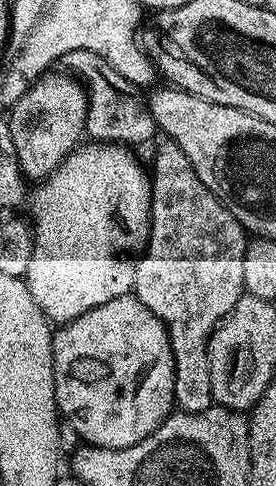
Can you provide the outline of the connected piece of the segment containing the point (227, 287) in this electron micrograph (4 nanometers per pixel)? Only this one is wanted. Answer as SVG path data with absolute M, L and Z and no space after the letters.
M165 138L162 141L162 144L157 148L157 157L153 160L153 168L151 167L153 205L149 211L149 243L145 245L144 253L135 266L135 282L133 283L132 295L137 296L139 302L143 302L143 306L147 306L147 310L151 310L151 314L155 314L155 318L159 318L165 323L165 329L169 335L169 345L173 351L173 398L176 407L182 412L205 412L214 403L213 391L211 390L211 374L209 373L209 335L225 319L226 314L236 306L239 298L243 295L245 287L243 282L243 258L245 257L247 233L242 228L241 223L218 200L217 196L211 194L211 190L207 190L207 186L203 186L203 182L199 182L199 174L195 174L187 154L183 154L183 150L179 150L179 146L174 140Z

